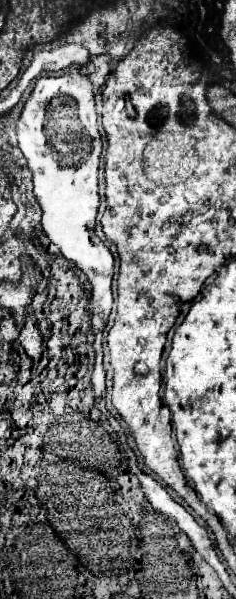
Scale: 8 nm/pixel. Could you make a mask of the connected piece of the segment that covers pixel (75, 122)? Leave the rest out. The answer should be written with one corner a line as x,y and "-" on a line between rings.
72,71
60,77
40,77
22,117
18,121
18,147
24,153
30,171
34,173
34,197
42,209
42,231
52,245
58,245
62,255
72,261
90,281
92,293
86,309
92,315
96,363
92,385
98,397
106,391
106,373
102,369
102,331
112,309
112,275
115,259
108,247
94,233
94,219
100,205
98,195
98,159
102,139
94,109
94,91
86,75

